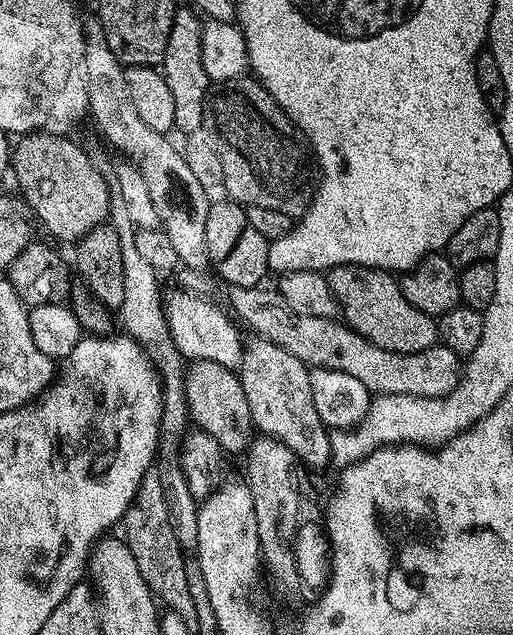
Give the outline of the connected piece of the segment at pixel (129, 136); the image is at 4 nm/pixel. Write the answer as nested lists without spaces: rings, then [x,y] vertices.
[[[90,17],[84,23],[86,29],[86,48],[84,49],[84,69],[86,70],[86,80],[88,81],[88,103],[90,110],[89,118],[94,118],[94,123],[98,126],[98,131],[114,147],[119,147],[126,155],[138,159],[136,166],[138,172],[144,177],[148,184],[148,193],[152,197],[152,205],[156,205],[156,217],[163,231],[168,233],[168,238],[176,249],[176,257],[179,264],[186,269],[202,269],[207,266],[206,242],[204,241],[204,225],[210,212],[211,196],[208,197],[207,188],[196,181],[196,176],[192,169],[188,169],[188,161],[182,156],[181,150],[177,146],[173,147],[169,143],[166,135],[156,133],[156,129],[148,129],[144,121],[140,121],[140,116],[132,105],[132,97],[128,97],[128,83],[124,65],[108,49],[108,41],[104,37],[102,23],[97,17]]]

